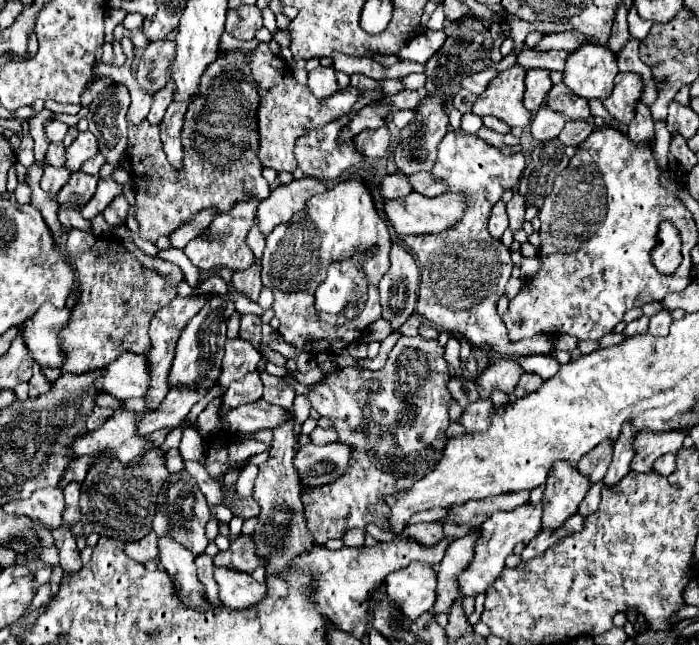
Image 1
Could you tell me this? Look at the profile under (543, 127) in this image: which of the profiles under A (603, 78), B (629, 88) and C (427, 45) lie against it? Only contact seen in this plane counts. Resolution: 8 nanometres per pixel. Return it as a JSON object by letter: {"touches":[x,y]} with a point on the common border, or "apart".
{"A":"apart","B":"apart","C":"apart"}

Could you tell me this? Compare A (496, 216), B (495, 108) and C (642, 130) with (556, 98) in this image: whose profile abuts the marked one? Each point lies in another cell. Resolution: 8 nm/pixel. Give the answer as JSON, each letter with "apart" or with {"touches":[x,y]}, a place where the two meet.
{"A":"apart","B":"apart","C":"apart"}

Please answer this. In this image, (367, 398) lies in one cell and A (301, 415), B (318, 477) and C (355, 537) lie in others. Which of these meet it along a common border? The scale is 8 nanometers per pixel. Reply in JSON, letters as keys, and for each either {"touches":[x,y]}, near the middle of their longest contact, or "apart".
{"A":{"touches":[310,401]},"B":{"touches":[346,468]},"C":{"touches":[350,528]}}

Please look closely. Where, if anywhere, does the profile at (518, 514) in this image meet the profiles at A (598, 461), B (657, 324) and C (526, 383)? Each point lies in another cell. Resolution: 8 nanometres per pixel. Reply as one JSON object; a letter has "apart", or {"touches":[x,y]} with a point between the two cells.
{"A":"apart","B":"apart","C":"apart"}

